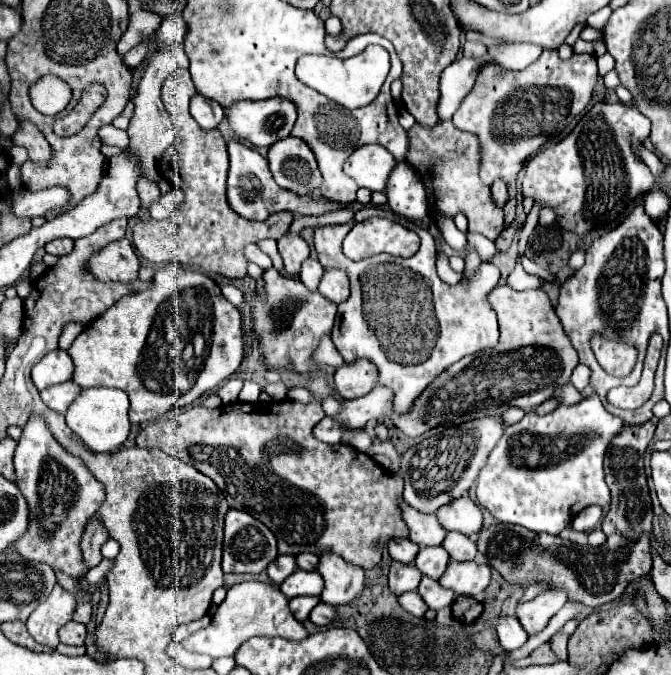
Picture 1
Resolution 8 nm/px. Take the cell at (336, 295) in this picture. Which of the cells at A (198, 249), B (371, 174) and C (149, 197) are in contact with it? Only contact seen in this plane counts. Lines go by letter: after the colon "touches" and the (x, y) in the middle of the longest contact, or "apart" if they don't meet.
A: apart
B: apart
C: apart

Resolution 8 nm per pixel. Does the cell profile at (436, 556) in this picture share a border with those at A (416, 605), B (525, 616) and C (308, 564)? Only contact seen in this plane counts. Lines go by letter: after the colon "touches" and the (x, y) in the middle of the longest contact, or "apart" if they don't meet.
A: apart
B: apart
C: apart

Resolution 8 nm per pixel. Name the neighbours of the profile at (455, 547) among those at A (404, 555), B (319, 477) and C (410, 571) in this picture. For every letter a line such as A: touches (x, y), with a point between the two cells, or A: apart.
A: apart
B: apart
C: apart

